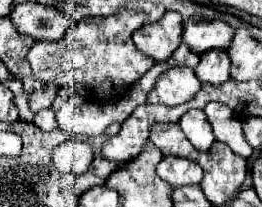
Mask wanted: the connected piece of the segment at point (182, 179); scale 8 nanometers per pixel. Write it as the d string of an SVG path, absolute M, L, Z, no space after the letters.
M165 156L157 166L157 174L175 188L185 184L199 184L203 178L201 166L197 162L177 156Z

